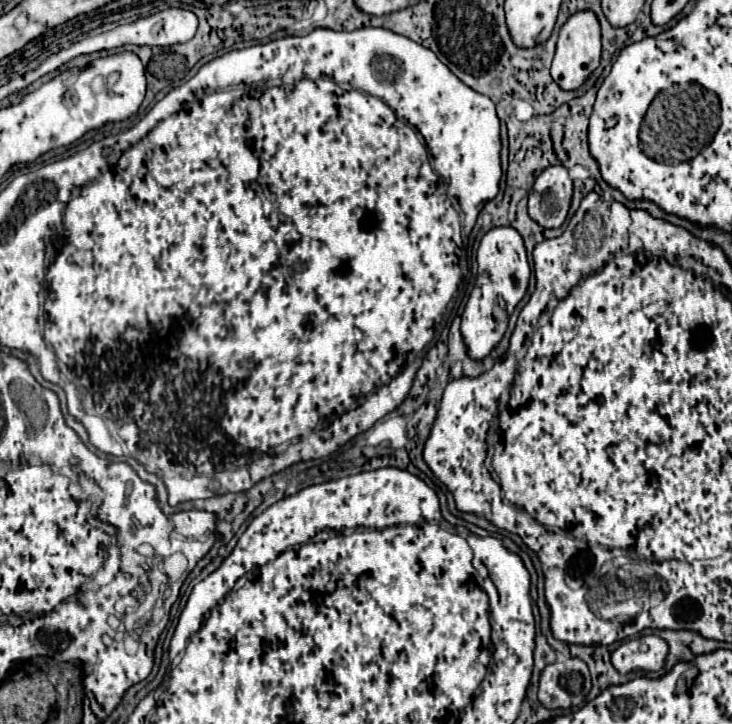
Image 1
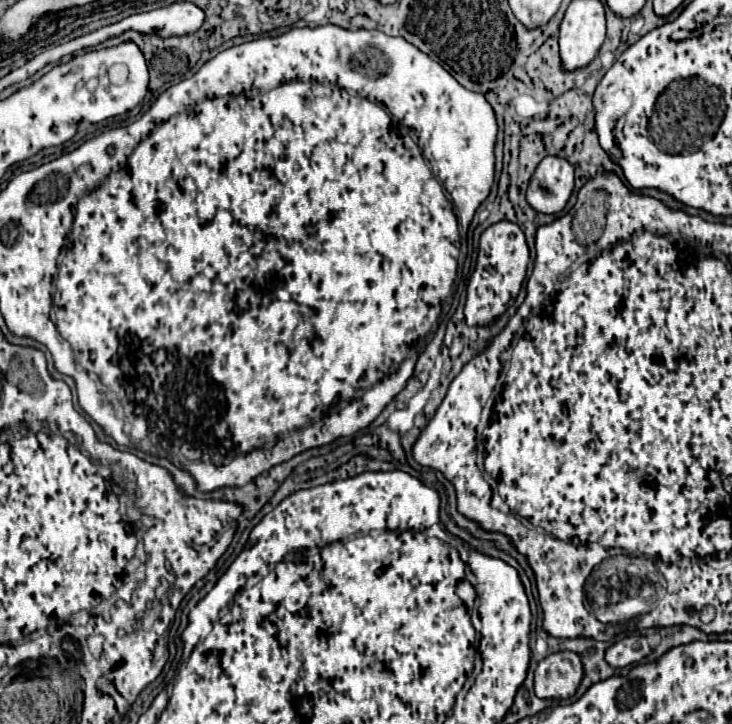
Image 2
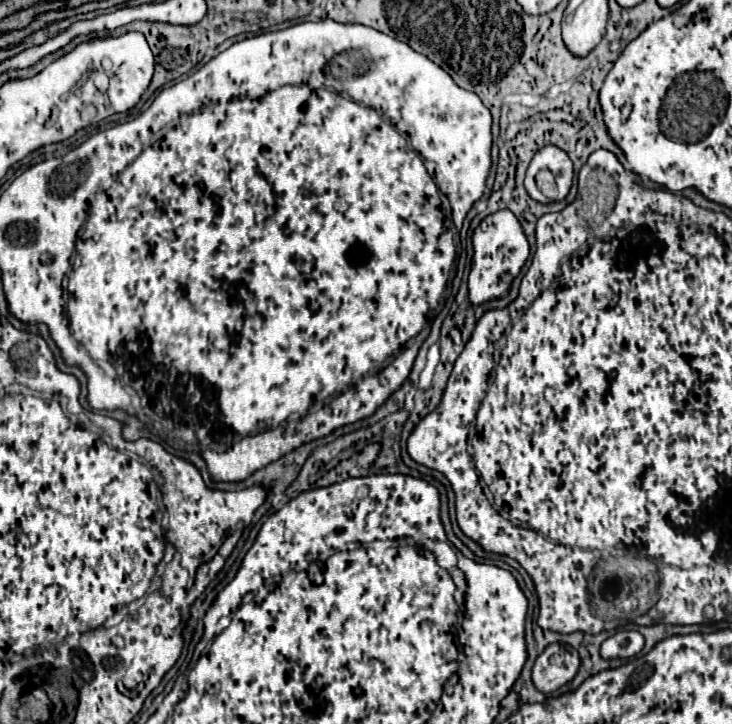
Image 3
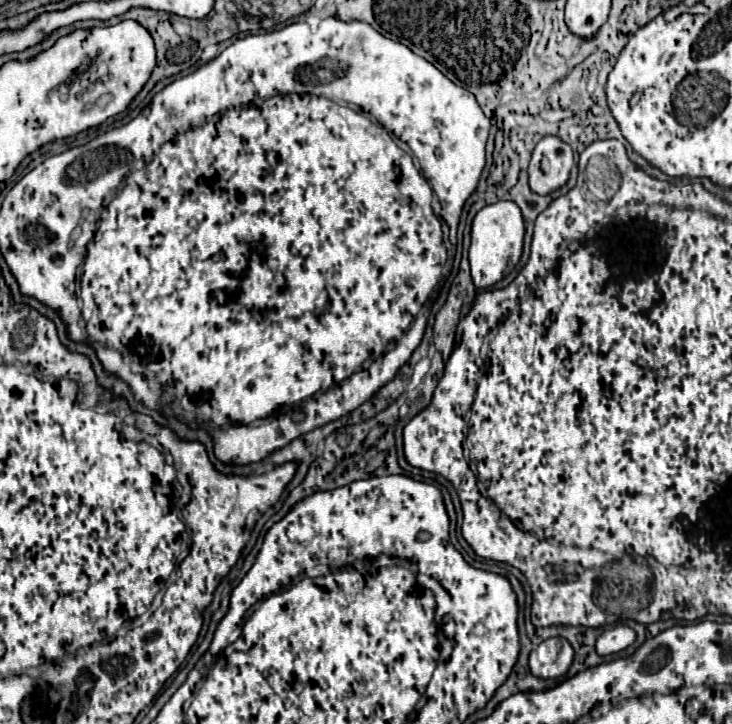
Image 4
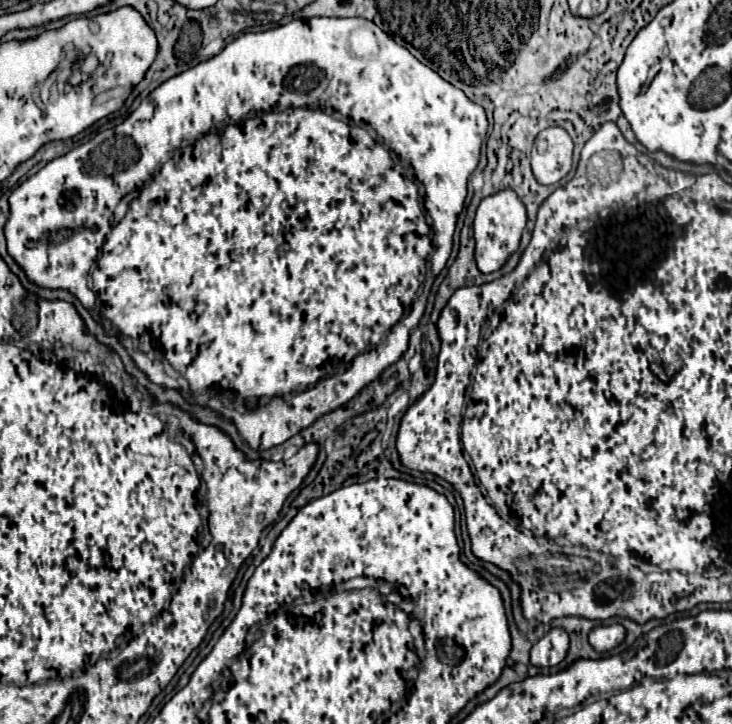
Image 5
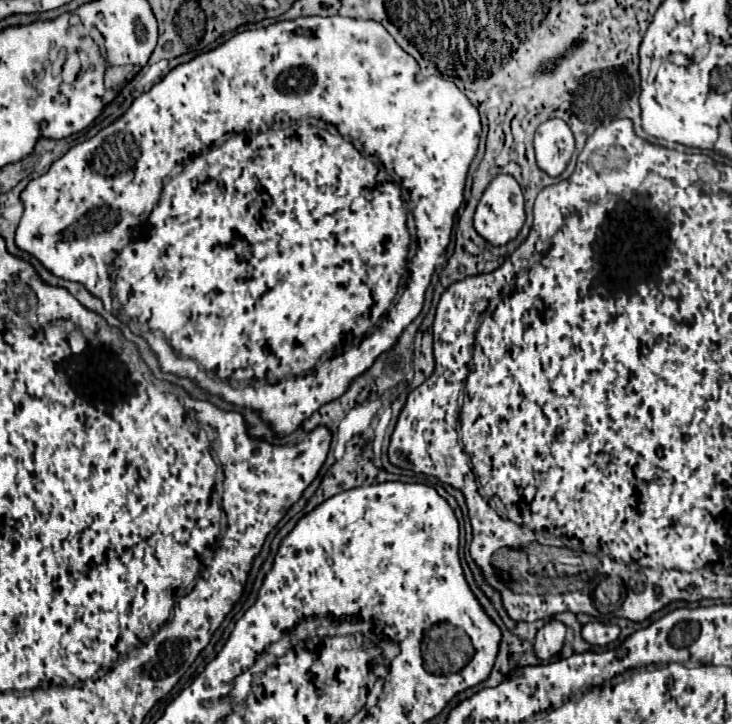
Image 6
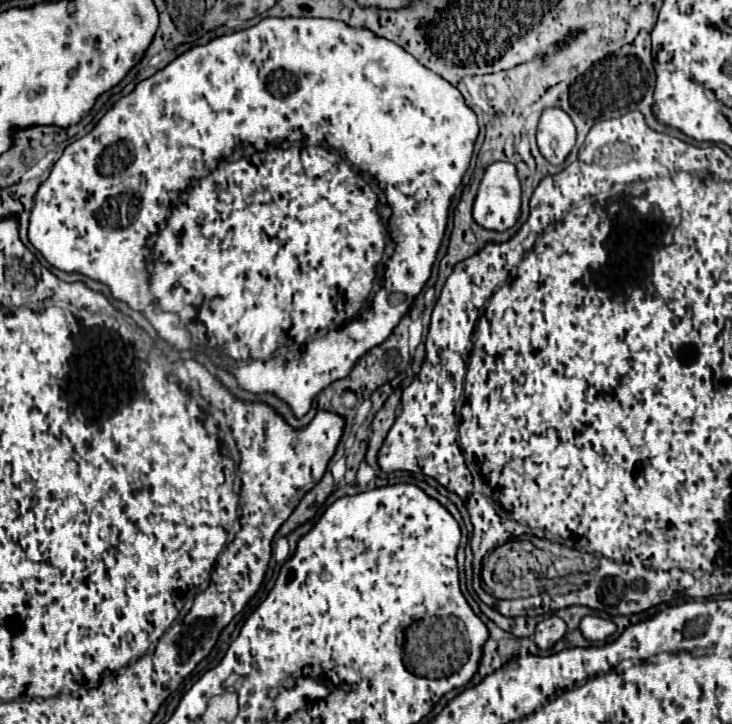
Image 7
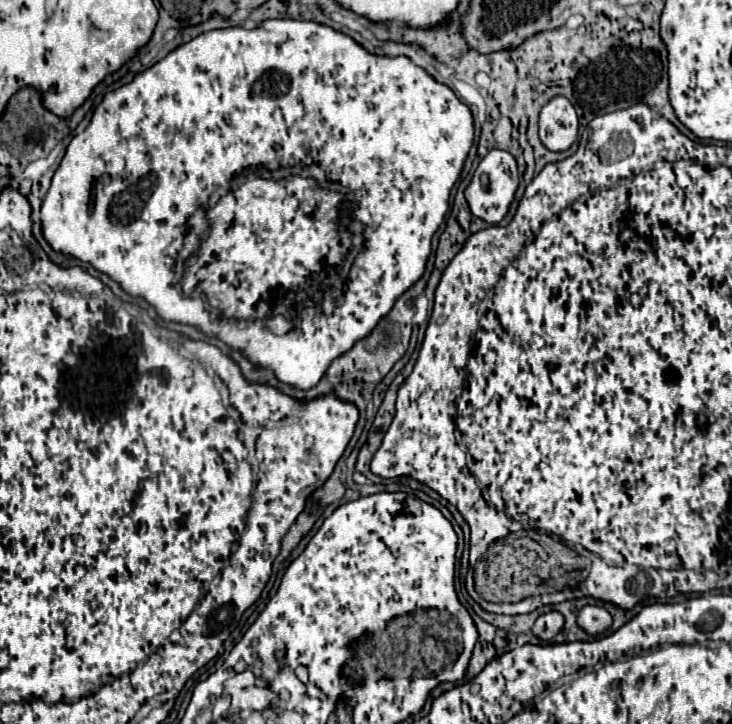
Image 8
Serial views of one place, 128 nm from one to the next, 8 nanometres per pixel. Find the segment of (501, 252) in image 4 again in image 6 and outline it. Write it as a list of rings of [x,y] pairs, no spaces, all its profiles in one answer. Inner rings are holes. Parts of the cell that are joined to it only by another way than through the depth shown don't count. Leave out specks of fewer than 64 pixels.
[[[502,174],[502,176],[496,176],[488,190],[482,194],[480,198],[480,204],[476,208],[476,214],[474,214],[474,228],[476,232],[492,246],[502,246],[502,244],[508,244],[510,240],[514,240],[522,226],[524,226],[524,198],[522,198],[522,190],[518,186],[518,182],[508,176],[508,174]]]

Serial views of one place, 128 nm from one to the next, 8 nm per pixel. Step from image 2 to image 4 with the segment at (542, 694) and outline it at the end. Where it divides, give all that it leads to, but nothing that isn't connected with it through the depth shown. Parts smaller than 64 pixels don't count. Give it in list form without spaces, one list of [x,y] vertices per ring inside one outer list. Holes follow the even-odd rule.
[[[548,638],[530,654],[530,672],[544,680],[562,678],[574,660],[574,650],[566,638]]]

